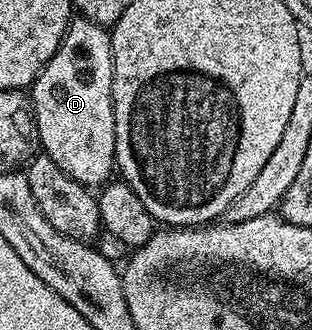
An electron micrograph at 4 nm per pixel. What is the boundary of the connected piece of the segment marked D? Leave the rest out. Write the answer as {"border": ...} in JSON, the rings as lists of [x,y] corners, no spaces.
{"border":[[[73,17],[58,52],[32,81],[30,101],[39,149],[84,186],[103,187],[116,170],[111,33],[89,18]]]}

